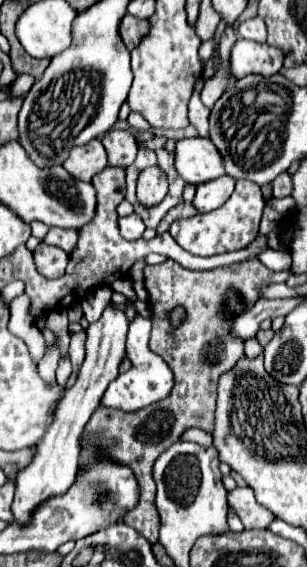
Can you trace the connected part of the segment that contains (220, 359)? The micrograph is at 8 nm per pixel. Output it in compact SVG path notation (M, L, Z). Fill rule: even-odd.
M167 259L160 265L146 265L143 274L146 289L150 293L152 313L152 335L148 347L168 361L176 379L174 389L170 397L154 405L158 407L158 413L122 413L118 409L98 407L88 421L88 427L84 427L82 447L88 445L86 439L100 435L104 455L108 455L108 459L116 459L116 463L132 467L132 473L140 483L140 503L132 511L128 511L128 515L124 515L124 523L134 527L150 543L156 543L160 519L152 493L152 465L162 451L180 441L186 429L198 427L206 433L214 431L218 379L224 371L230 371L244 355L244 341L232 339L232 333L228 331L228 323L232 323L236 315L232 315L232 311L224 307L224 301L228 299L228 295L232 295L232 291L236 291L236 295L244 299L244 311L248 311L248 307L252 307L252 303L260 299L260 289L286 281L288 271L270 271L258 259L246 259L242 263L210 271L190 271ZM178 305L184 307L186 319L180 327L176 327L176 331L172 331L172 327L168 327L168 311Z

